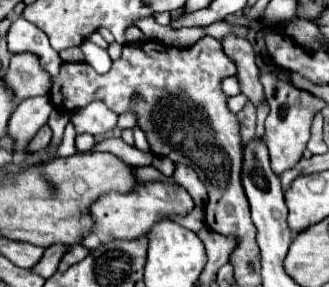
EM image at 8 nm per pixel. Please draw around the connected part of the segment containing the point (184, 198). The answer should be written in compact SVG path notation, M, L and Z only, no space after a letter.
M137 181L129 193L105 193L91 205L91 219L93 219L93 233L97 235L111 235L115 239L137 239L147 235L151 227L165 219L169 213L187 215L195 207L193 199L189 197L187 189L181 185L165 185L157 181L141 183Z

